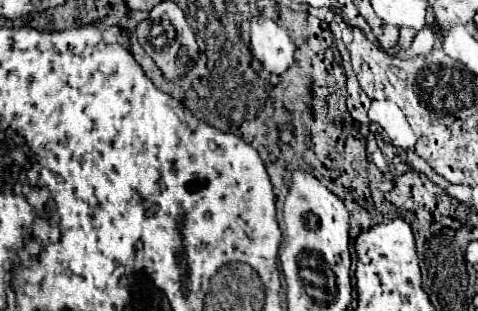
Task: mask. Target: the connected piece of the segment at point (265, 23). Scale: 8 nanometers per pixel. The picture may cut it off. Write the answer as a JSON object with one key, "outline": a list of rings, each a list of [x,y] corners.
{"outline":[[[257,16],[251,20],[251,50],[267,72],[283,74],[293,64],[295,44],[271,18]]]}

